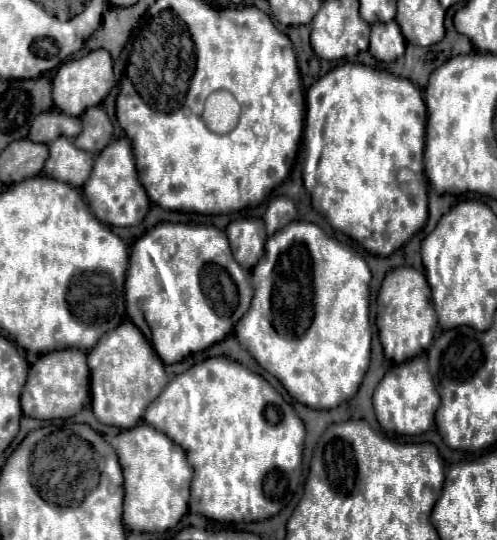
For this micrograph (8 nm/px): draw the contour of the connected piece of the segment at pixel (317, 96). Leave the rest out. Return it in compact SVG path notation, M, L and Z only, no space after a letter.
M361 63L338 65L307 90L305 126L299 148L305 157L306 147L304 186L311 191L313 207L325 215L327 223L372 254L391 255L421 230L428 218L428 194L423 174L425 123L427 107L421 91L409 79Z

